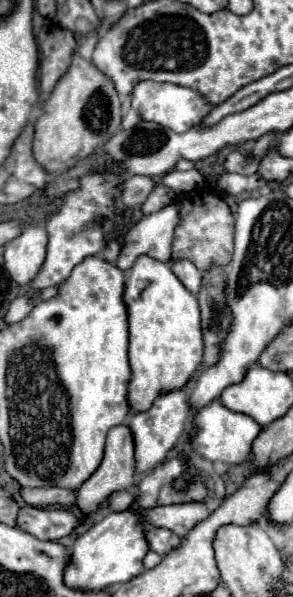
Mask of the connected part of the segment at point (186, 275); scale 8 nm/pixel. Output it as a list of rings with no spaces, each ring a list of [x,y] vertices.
[[[188,260],[170,262],[170,268],[172,268],[172,272],[178,276],[178,280],[180,280],[194,296],[198,296],[198,292],[200,292],[200,288],[202,288],[202,274],[200,274],[200,270],[198,270],[192,262],[188,262]]]

